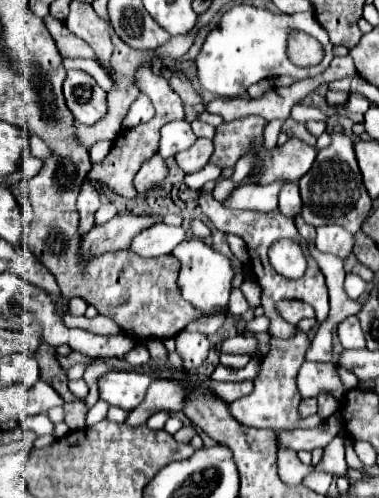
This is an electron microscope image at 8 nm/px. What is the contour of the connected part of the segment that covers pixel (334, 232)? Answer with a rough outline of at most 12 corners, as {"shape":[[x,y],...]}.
{"shape":[[339,225],[317,227],[321,253],[349,257],[355,235]]}

